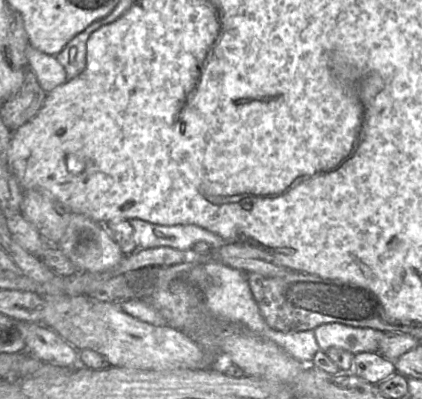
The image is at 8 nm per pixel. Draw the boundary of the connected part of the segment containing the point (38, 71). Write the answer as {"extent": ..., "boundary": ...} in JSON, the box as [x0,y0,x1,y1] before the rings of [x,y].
{"extent":[26,43,67,94],"boundary":[[[28,43],[26,57],[28,69],[34,72],[38,84],[46,94],[67,81],[65,69],[55,56],[44,54]]]}

